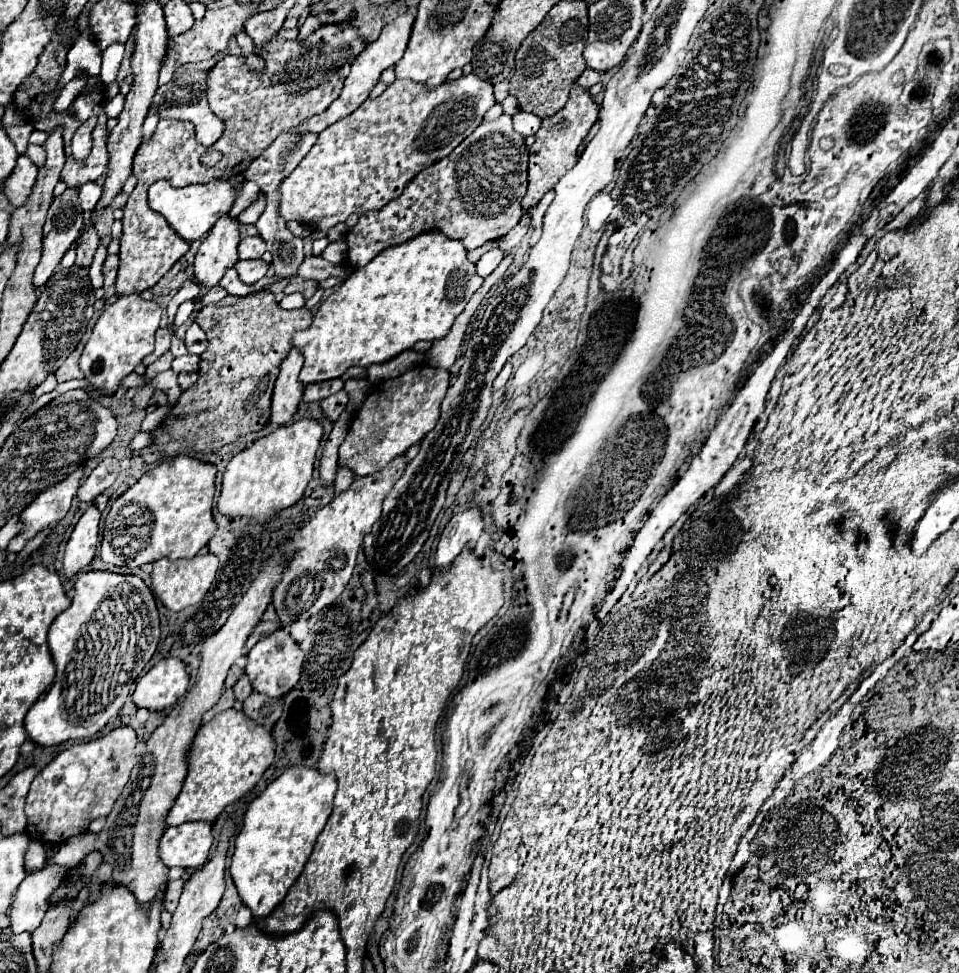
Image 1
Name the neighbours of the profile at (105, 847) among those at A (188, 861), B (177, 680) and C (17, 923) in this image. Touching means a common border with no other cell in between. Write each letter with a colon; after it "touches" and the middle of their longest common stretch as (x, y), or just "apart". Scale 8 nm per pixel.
A: touches (158, 852)
B: touches (182, 698)
C: touches (57, 864)

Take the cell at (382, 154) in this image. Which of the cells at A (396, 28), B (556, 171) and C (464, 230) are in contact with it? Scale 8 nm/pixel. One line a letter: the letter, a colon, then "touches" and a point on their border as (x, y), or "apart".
A: touches (344, 117)
B: apart
C: touches (422, 170)

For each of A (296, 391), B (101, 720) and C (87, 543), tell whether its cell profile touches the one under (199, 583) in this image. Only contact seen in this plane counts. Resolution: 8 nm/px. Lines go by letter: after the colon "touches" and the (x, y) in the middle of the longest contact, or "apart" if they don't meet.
A: apart
B: touches (153, 594)
C: apart

